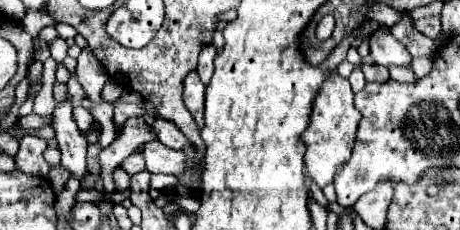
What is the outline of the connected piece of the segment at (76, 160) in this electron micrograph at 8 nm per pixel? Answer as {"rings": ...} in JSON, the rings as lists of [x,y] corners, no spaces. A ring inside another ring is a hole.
{"rings":[[[70,95],[56,105],[52,113],[52,127],[56,131],[56,141],[62,153],[62,167],[68,169],[78,179],[86,175],[86,139],[80,135],[76,121],[72,117],[72,99]]]}

